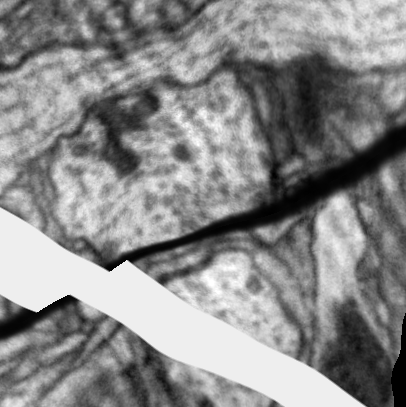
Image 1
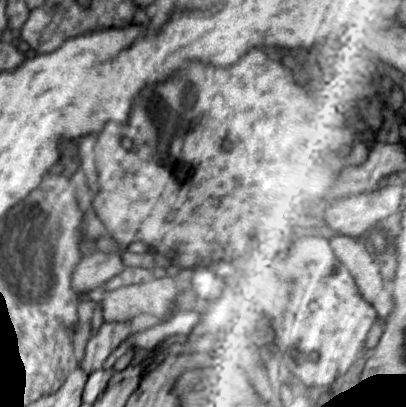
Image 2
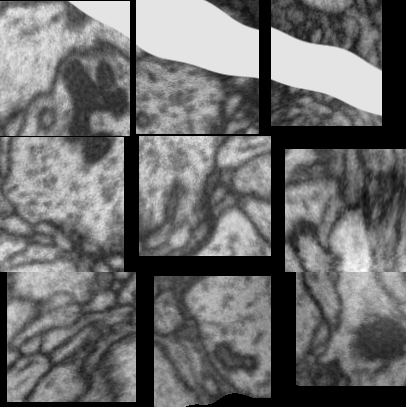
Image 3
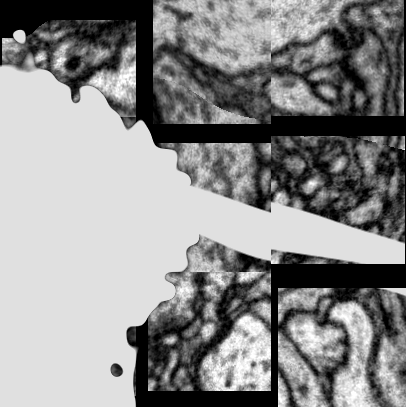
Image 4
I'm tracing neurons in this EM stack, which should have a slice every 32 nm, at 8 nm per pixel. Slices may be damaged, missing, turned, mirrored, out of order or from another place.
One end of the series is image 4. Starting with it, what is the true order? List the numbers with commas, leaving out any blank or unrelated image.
4, 3, 2, 1

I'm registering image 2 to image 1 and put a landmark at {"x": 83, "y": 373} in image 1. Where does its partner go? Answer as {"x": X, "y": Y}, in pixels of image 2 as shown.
{"x": 191, "y": 358}

